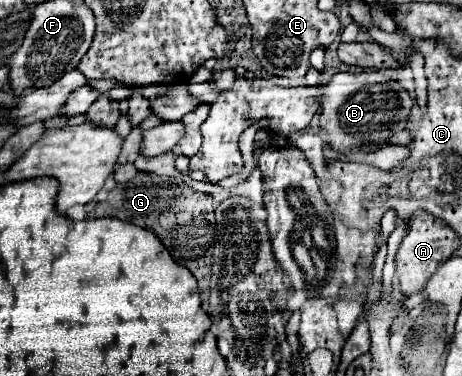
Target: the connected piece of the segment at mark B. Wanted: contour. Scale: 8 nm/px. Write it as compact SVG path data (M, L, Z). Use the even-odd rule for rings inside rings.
M336 73L328 85L322 87L278 87L248 83L242 77L236 79L232 89L220 91L210 107L210 117L202 125L204 143L200 151L190 157L188 169L202 171L210 181L220 181L242 171L242 155L238 149L240 135L248 129L248 123L270 119L268 129L288 137L290 131L302 131L312 117L320 111L320 133L334 151L358 149L364 141L382 145L392 129L398 127L412 111L414 99L400 87L398 81L386 81L378 85L360 85L352 73Z

